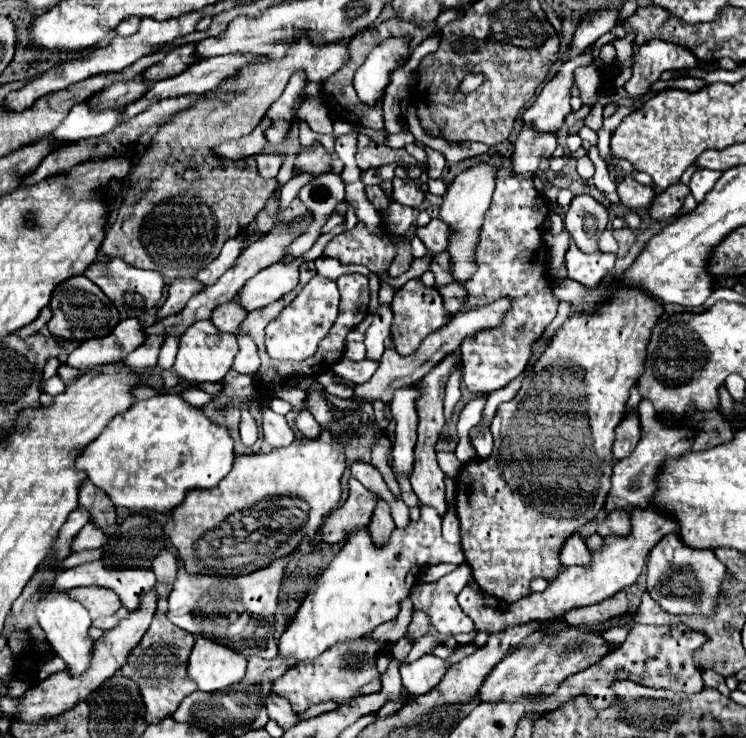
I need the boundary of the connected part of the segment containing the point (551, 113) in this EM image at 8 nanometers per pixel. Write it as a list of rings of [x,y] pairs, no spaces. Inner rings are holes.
[[[588,46],[588,50],[584,50],[580,56],[566,60],[558,74],[542,86],[536,102],[524,112],[524,122],[532,122],[542,132],[558,132],[564,118],[570,114],[570,88],[574,84],[574,70],[592,62],[592,46]]]

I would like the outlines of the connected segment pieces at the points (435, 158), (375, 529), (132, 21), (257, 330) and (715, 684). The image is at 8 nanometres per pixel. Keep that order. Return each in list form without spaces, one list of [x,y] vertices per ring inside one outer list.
[[[424,147],[428,155],[428,176],[432,179],[441,177],[446,165],[446,159],[443,154],[428,147]]]
[[[380,498],[374,516],[372,516],[372,524],[370,524],[372,536],[376,542],[382,542],[388,538],[388,534],[394,530],[394,520],[390,516],[390,506]]]
[[[130,16],[128,20],[124,20],[124,22],[118,24],[116,34],[120,34],[120,36],[132,36],[138,30],[138,24],[140,24],[140,18],[138,16]]]
[[[290,292],[286,296],[282,296],[276,302],[269,304],[266,308],[258,308],[258,310],[252,310],[248,312],[246,320],[242,322],[242,332],[248,332],[254,336],[256,344],[259,347],[264,347],[264,337],[265,337],[265,328],[268,324],[276,318],[292,300],[296,298],[296,292]]]
[[[704,670],[702,672],[702,680],[704,680],[704,684],[706,686],[710,686],[710,688],[716,688],[716,690],[720,690],[722,694],[730,694],[730,690],[728,690],[728,686],[724,684],[724,676],[720,676],[720,674],[716,674],[716,672],[712,672],[712,670]]]

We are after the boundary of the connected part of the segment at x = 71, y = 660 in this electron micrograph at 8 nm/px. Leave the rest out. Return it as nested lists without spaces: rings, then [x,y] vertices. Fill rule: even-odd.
[[[42,590],[38,592],[36,600],[36,618],[42,630],[46,632],[46,640],[50,642],[52,650],[66,660],[68,670],[78,676],[80,672],[86,670],[90,662],[90,650],[92,650],[92,640],[88,638],[88,628],[90,628],[90,614],[88,610],[74,598],[68,596],[68,592],[58,592],[58,590]]]

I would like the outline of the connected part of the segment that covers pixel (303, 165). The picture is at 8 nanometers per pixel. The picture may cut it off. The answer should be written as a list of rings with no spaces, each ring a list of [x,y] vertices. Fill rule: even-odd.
[[[318,146],[318,148],[312,148],[310,152],[302,152],[298,156],[296,168],[300,168],[302,174],[310,172],[314,176],[322,176],[322,174],[330,172],[330,162],[332,162],[332,156],[324,150],[324,146]]]

